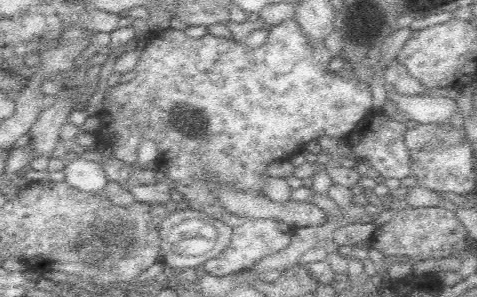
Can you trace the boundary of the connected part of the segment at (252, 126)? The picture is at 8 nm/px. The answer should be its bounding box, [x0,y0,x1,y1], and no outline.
[95,18,372,276]

